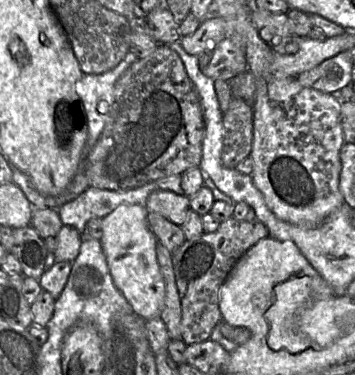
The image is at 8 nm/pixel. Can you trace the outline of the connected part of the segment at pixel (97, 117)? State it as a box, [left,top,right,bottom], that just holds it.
[76,52,139,150]

